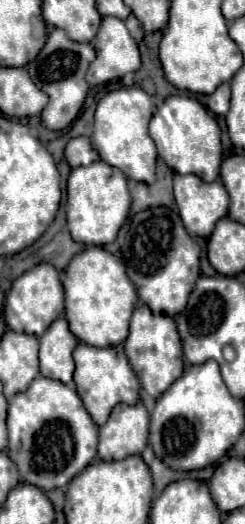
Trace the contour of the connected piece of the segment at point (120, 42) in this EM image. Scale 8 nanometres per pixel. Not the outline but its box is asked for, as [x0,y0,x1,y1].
[86,18,140,86]

